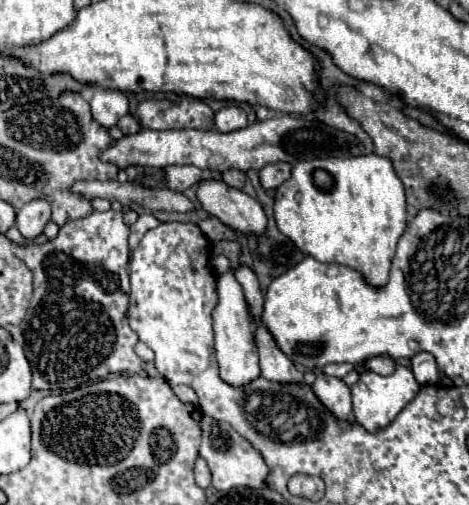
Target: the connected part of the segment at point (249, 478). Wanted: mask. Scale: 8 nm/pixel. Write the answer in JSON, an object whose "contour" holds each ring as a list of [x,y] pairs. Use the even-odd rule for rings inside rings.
{"contour":[[[202,415],[200,421],[200,429],[202,429],[202,445],[200,445],[200,457],[206,459],[210,471],[212,471],[212,487],[214,489],[232,489],[238,485],[246,485],[246,487],[264,487],[264,479],[266,479],[266,463],[262,461],[262,455],[240,435],[236,433],[226,421],[214,421],[208,415]],[[218,427],[218,435],[212,435],[212,429]]]}

